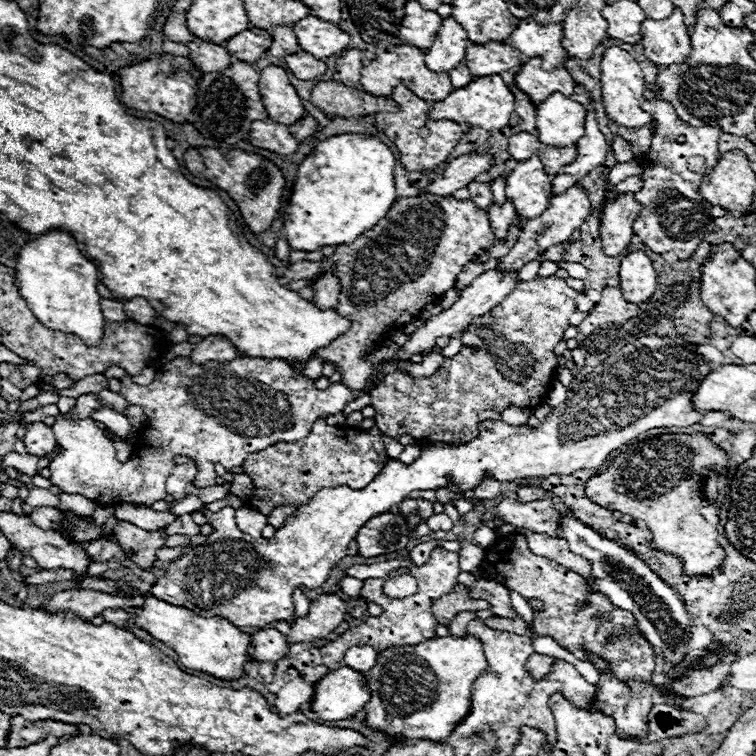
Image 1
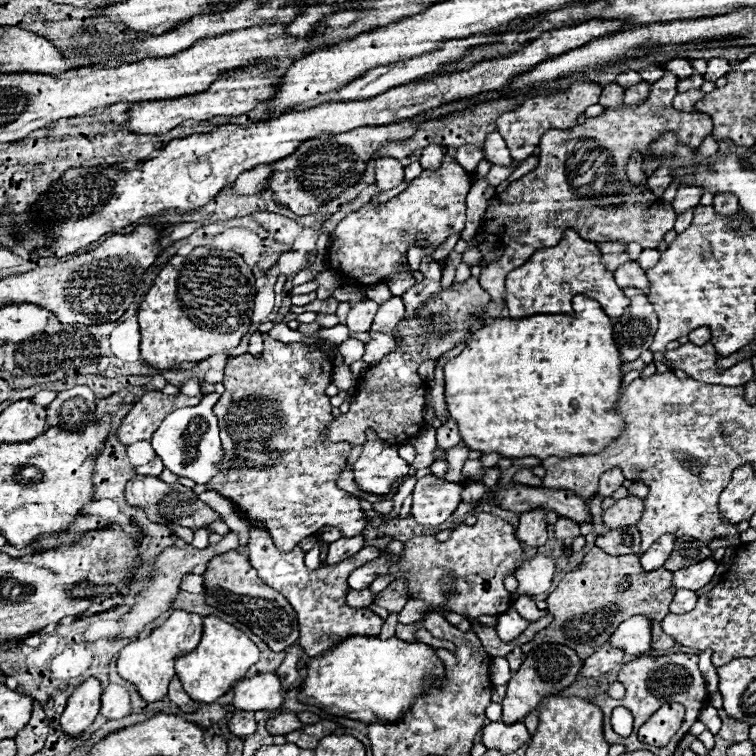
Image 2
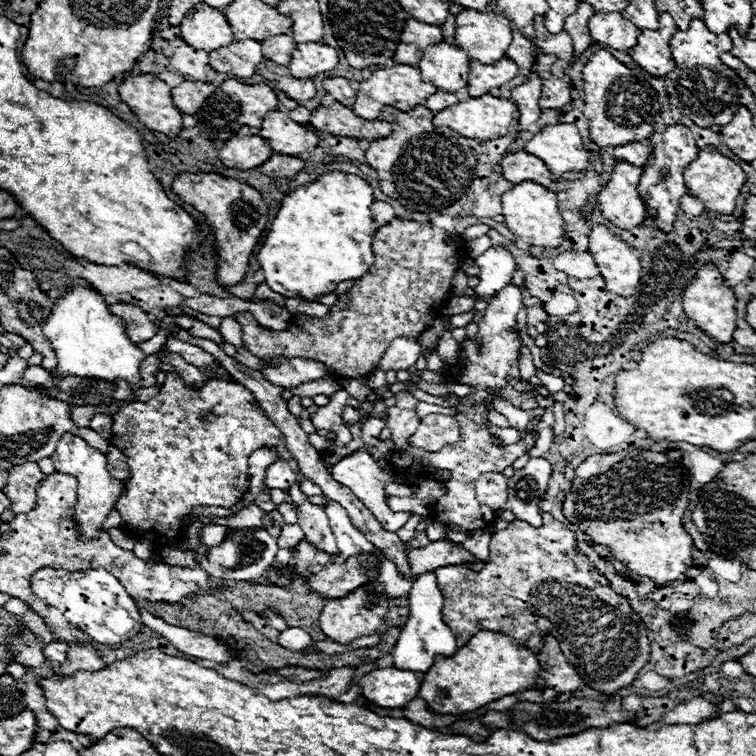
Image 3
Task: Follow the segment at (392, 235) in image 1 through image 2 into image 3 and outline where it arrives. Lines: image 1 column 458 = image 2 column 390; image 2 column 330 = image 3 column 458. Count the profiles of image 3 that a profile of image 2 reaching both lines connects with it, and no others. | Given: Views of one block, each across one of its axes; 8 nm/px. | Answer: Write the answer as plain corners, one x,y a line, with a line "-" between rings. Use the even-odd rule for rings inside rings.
394,218
386,226
376,232
376,240
372,240
372,252
376,252
376,264
364,274
360,280
354,280
354,286
338,296
338,302
330,306
324,318
312,318
298,314
292,318
290,326
282,332
278,330
264,330
250,312
238,312
234,318
240,322
244,332
244,348
258,358
306,358
314,362
322,362
326,368
332,368
342,378
358,378
368,374
384,356
390,342
396,336
416,336
422,334
438,316
444,300
450,296
452,290
452,276
460,268
464,258
464,248
450,244
448,240
454,238
456,232
448,232
436,228
430,222
416,222

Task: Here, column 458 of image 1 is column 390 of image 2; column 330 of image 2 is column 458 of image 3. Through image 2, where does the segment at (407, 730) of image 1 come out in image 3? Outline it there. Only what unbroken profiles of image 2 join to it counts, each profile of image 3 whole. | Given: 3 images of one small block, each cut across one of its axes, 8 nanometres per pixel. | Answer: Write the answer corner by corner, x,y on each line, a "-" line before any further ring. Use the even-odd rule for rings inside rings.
480,630
452,656
438,656
434,660
432,668
422,676
418,698
422,698
426,706
436,714
472,712
488,702
532,688
538,672
538,658
528,648
522,648
506,634

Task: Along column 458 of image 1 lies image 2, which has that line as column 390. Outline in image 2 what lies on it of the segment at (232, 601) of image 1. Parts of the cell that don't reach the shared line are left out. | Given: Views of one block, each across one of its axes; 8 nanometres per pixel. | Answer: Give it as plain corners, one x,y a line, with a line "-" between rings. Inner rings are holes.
366,432
366,444
354,464
354,482
360,490
382,496
390,494
392,484
408,474
408,462
398,456
398,448
372,432

